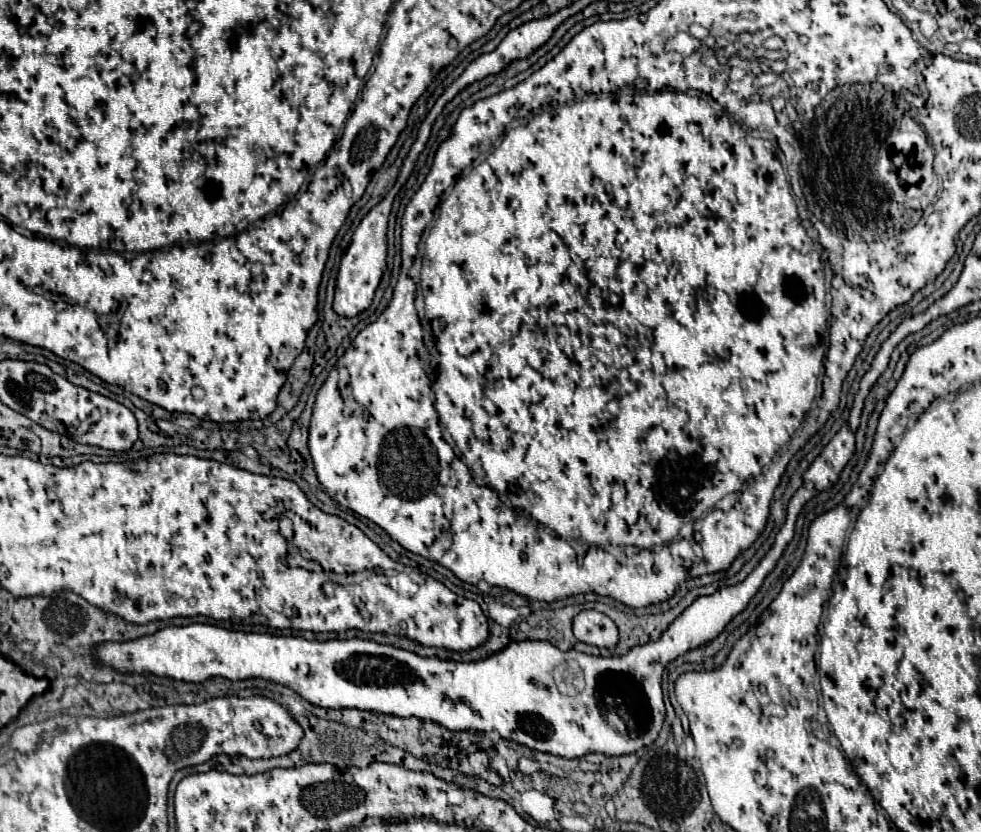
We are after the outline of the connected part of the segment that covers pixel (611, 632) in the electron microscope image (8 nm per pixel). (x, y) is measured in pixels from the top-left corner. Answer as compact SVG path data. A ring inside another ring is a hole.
M581 611L573 619L573 633L579 641L595 647L615 647L619 641L617 625L599 611Z

